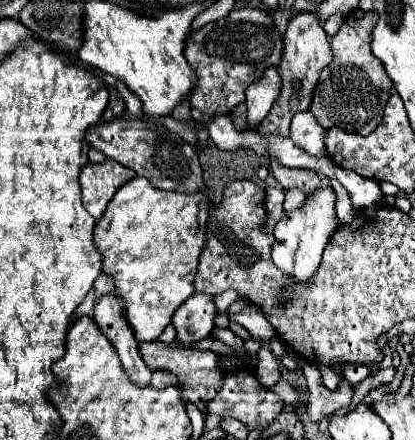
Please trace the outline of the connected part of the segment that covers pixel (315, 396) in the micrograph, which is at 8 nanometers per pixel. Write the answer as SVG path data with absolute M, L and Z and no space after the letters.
M305 375L308 393L308 417L312 423L318 423L326 415L332 415L340 407L348 405L354 391L348 381L342 381L342 385L336 391L330 391L324 387L321 377L318 375Z

